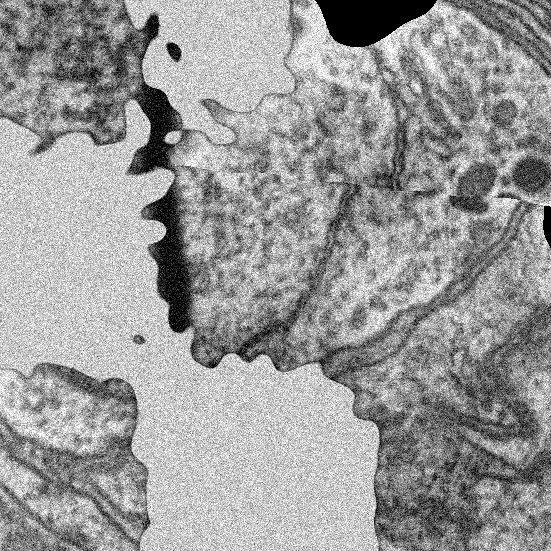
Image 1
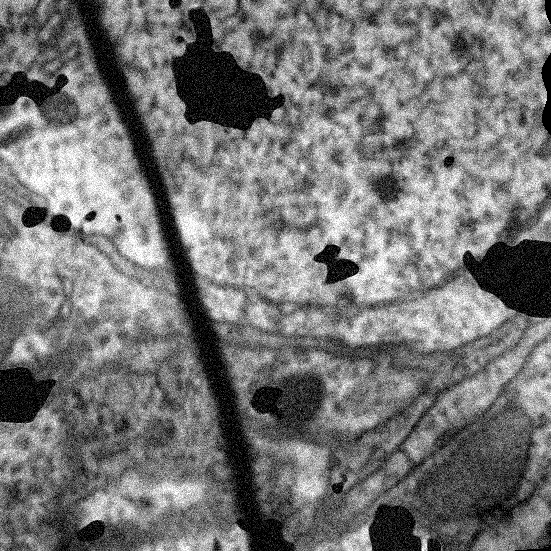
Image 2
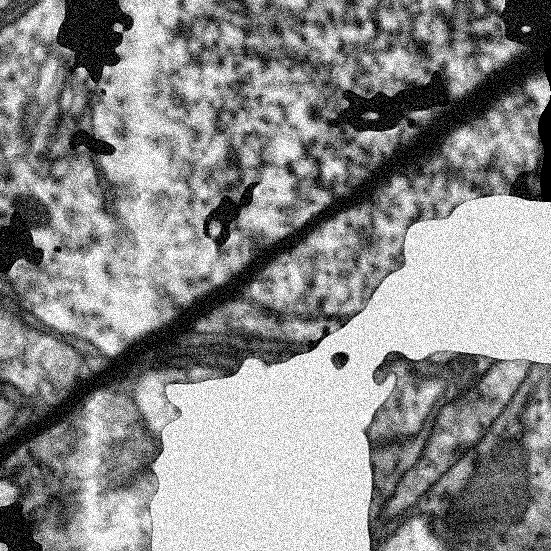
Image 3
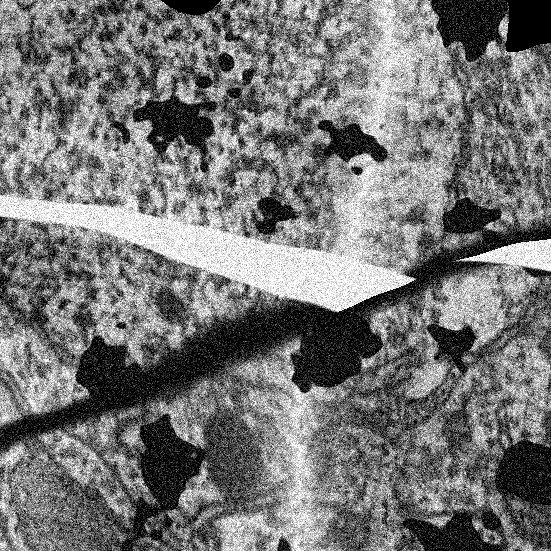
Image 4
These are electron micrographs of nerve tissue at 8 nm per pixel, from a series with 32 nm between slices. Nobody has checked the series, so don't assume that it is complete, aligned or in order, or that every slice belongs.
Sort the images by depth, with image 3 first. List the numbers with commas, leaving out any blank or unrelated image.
3, 1, 2, 4

